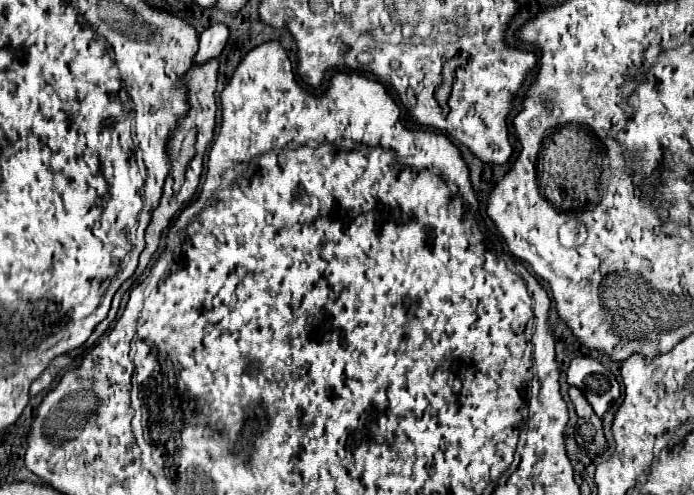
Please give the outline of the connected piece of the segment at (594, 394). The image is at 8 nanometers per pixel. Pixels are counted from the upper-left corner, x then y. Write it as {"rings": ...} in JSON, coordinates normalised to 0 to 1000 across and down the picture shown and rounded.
{"rings":[[[831,721],[823,729],[817,745],[817,774],[837,786],[863,842],[869,842],[872,830],[892,806],[892,774],[886,758],[852,721]]]}

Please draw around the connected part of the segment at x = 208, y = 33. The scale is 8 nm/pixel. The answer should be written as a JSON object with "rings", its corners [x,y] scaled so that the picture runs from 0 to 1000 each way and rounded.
{"rings":[[[310,46],[298,55],[287,71],[287,103],[281,111],[281,127],[295,127],[295,119],[316,111],[330,79],[330,55],[324,46]]]}

